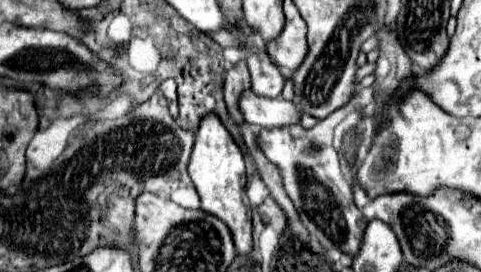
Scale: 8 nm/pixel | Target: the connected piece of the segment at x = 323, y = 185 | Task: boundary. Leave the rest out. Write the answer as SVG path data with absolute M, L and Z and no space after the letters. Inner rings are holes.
M359 87L357 95L333 115L325 117L311 129L303 129L301 125L263 129L259 133L259 147L269 161L273 161L281 169L283 185L293 201L301 223L307 231L321 241L325 249L331 249L331 241L347 255L357 253L361 247L361 235L367 227L367 219L361 215L357 205L353 203L353 189L343 179L339 167L339 155L333 147L333 131L335 127L353 111L365 109L373 103L373 87ZM311 145L317 145L317 151L311 151Z

